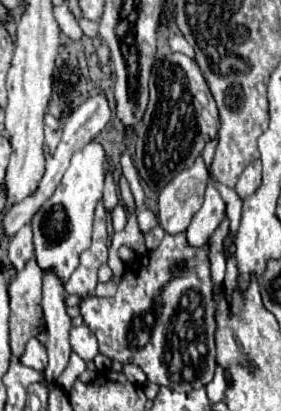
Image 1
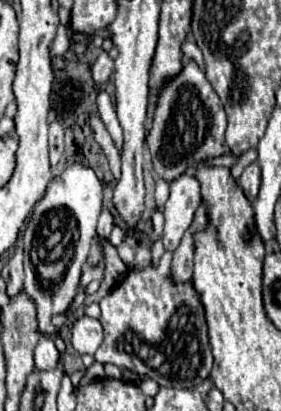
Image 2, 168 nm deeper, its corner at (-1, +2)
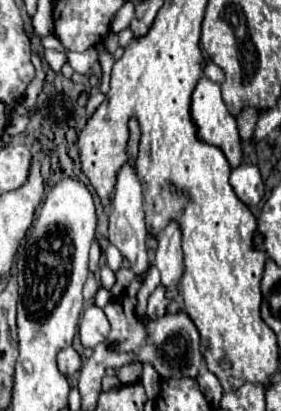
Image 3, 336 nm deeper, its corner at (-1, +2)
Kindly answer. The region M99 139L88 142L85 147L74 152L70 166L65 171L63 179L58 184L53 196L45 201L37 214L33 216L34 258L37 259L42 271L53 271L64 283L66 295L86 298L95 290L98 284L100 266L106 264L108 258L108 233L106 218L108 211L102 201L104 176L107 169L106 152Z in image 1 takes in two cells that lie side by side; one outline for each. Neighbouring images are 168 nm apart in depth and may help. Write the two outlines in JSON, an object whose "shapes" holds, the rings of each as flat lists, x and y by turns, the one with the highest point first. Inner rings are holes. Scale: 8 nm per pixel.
{"shapes":[[[99,139,88,142,85,147,74,152,70,160,70,166,65,171,63,179,58,184,53,196,45,201,37,214,33,216,33,243,34,258,37,259,42,271,53,271,66,283,72,272,79,265,81,253,90,248,92,244,92,226,94,223,94,213,99,201,102,201,102,192,104,190,104,176,107,169,106,152,100,144]],[[99,201,94,213,92,226,92,244,81,253,79,265,64,283,66,295,86,298,95,290,98,284,100,266,106,264,108,258,108,233,106,230,106,211,103,201]]]}

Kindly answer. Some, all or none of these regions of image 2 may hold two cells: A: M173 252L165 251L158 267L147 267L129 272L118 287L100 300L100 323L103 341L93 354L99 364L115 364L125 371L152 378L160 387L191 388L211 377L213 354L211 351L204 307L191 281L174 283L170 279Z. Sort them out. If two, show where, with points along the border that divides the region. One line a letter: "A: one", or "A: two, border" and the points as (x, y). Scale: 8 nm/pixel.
A: one

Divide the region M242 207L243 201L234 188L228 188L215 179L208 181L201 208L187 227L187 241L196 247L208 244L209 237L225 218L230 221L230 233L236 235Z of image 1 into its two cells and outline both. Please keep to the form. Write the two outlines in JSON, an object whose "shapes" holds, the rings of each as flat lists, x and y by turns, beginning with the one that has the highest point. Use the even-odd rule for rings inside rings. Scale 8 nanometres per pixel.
{"shapes":[[[212,179,211,181,215,187,217,187,217,190,219,190,221,198,223,198,223,201,226,204,226,218,230,221,230,233,236,235,240,225,243,201,239,198,239,195,234,188,228,188,215,179]],[[210,180,206,186,204,201,201,208,191,219,191,224,186,230,186,239,191,246,208,244,209,237,226,218,226,204,221,198,217,187]]]}

